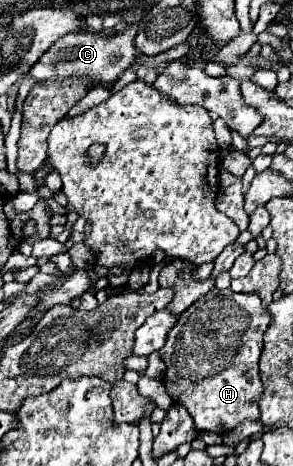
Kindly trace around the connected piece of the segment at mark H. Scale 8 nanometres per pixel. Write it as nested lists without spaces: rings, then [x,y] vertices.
[[[211,289],[199,301],[179,315],[179,321],[167,333],[165,345],[159,349],[161,359],[167,365],[163,385],[171,393],[173,403],[183,405],[201,433],[227,433],[245,421],[259,419],[259,399],[263,395],[263,383],[259,377],[259,357],[263,349],[263,333],[271,319],[257,295],[235,293],[231,289]]]

